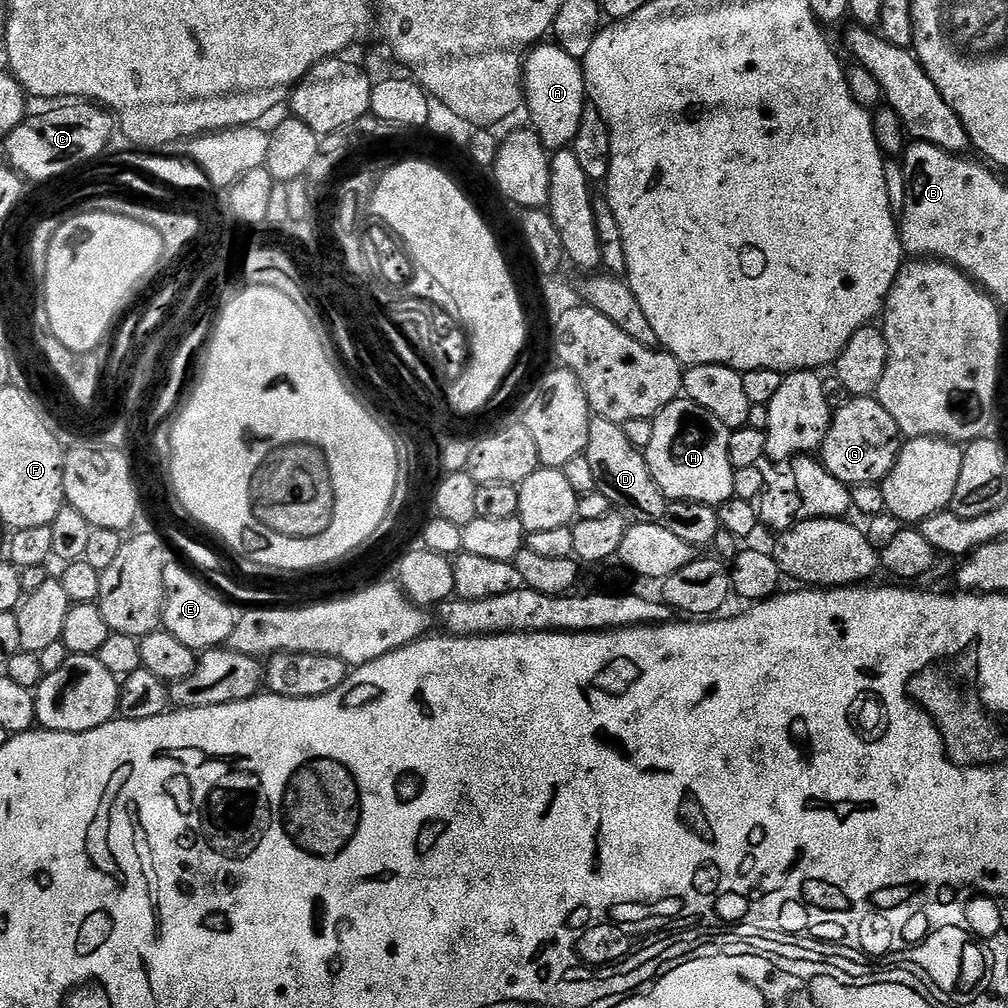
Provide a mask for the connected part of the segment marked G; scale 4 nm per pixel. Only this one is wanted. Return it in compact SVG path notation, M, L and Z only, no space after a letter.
M858 396L844 400L833 411L828 433L823 446L818 450L818 456L826 470L846 485L880 484L890 474L901 447L902 437L898 426L894 418L886 414L880 401L872 396Z

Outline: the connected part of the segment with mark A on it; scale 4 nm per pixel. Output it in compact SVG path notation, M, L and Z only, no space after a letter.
M541 42L531 49L525 55L522 61L522 100L526 105L526 112L528 108L528 116L532 121L530 121L531 127L534 129L538 135L540 135L540 140L544 143L545 148L549 150L564 150L571 145L572 139L578 134L578 126L582 122L582 114L584 113L586 107L586 101L588 100L588 91L586 90L586 82L584 81L584 65L581 61L576 60L570 54L566 54L566 50L562 50L559 44L555 42Z

